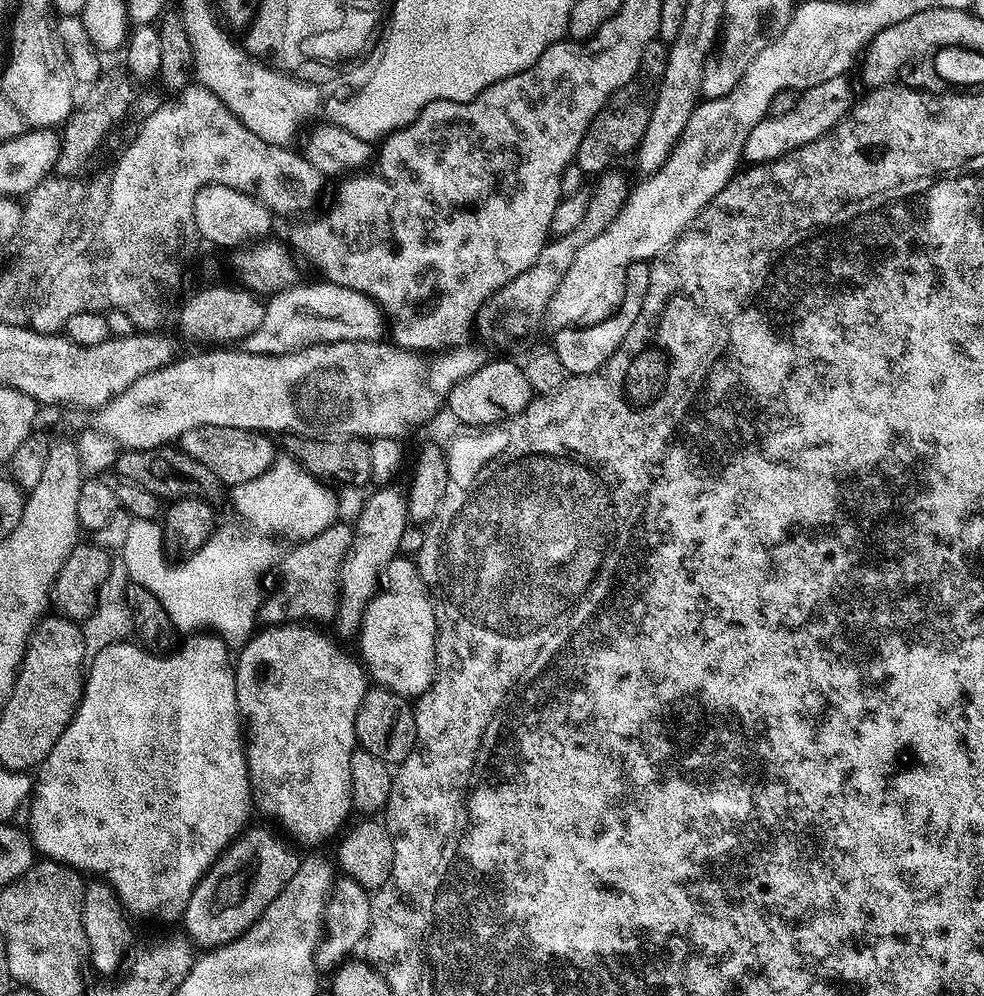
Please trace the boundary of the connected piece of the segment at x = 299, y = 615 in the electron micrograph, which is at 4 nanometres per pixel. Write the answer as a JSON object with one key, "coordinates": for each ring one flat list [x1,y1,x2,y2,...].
{"coordinates":[[351,523,331,524,322,534,299,541,283,553,280,572,280,589,263,601,262,620,265,625,300,622,309,616,312,620,332,620,336,608,341,607,340,567,350,550,352,541]]}

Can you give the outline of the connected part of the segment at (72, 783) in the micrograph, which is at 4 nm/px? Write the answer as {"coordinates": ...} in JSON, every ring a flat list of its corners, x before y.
{"coordinates":[[192,634,187,638,189,640,181,646,180,652,172,652,169,656,156,656,160,654,130,642,107,646,97,654,83,681,80,703,72,713,71,722,66,730,62,730,62,738,54,742,54,750,50,750,40,767,35,769,34,787,30,795,32,809,28,812,28,824,26,823,26,831,32,837,32,846,41,857,56,860,59,864,69,864,81,874,91,874,105,880,133,917,145,916,148,920,179,921,183,917,200,879,208,873,225,848,249,827,248,815,254,812,246,741,242,735,236,697,234,660,231,655,228,657,230,648,217,634]]}

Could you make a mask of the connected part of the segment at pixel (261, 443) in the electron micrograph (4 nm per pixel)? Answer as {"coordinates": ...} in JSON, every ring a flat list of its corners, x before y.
{"coordinates":[[198,426,194,430,186,430,178,444,190,458,202,462,216,475,216,479,224,486,245,484,267,472,277,459,276,448,263,432,251,432,245,428,230,426]]}

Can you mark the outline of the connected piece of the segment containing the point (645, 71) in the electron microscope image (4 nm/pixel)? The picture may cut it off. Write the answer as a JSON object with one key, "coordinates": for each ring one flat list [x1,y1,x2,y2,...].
{"coordinates":[[657,38,650,42,644,51,640,63,638,79,626,86,622,86,609,99,607,105,590,122,586,134,582,134,582,142,578,142,575,164,586,174,603,174,613,167,612,164,619,156,635,153,642,142,642,134,646,134,646,122,650,122,652,101,650,94,655,93,660,76,666,70,668,44]]}

